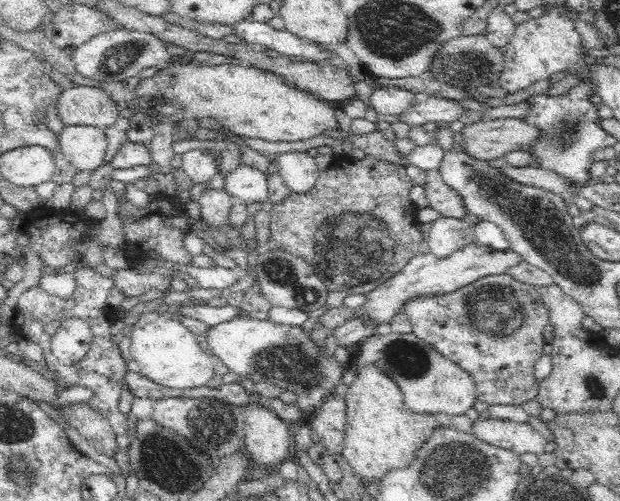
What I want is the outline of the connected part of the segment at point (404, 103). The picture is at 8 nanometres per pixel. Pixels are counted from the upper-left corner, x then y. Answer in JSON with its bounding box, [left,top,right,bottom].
[369,86,420,115]

